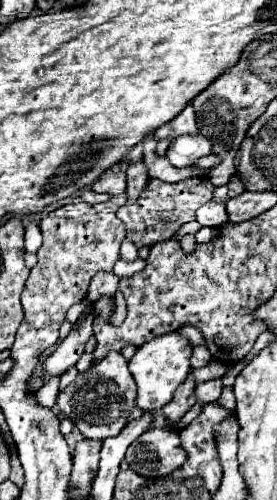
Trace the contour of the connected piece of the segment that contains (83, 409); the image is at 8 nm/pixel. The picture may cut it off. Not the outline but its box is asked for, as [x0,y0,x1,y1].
[57,351,137,441]

